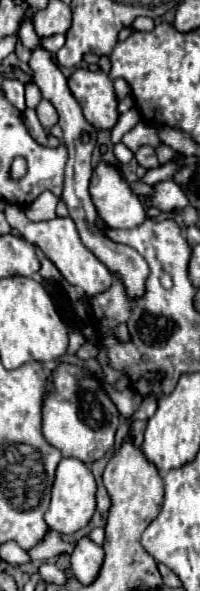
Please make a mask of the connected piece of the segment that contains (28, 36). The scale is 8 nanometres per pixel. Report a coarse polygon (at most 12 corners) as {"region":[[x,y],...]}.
{"region":[[31,18],[21,20],[19,38],[27,50],[37,46],[39,36]]}

